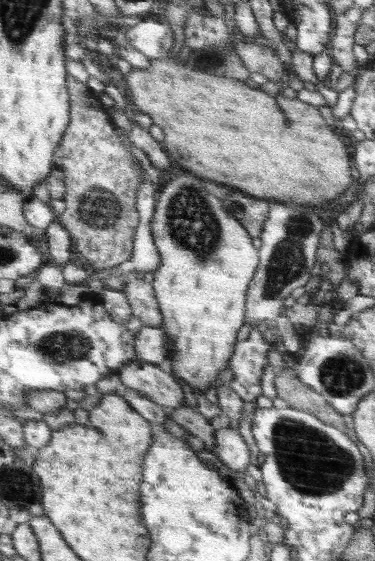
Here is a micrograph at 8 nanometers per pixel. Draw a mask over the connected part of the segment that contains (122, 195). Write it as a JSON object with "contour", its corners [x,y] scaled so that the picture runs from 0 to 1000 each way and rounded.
{"contour":[[[195,135],[181,139],[184,157],[189,162],[189,193],[192,193],[192,216],[189,225],[181,228],[179,239],[171,242],[168,255],[163,257],[160,275],[165,278],[165,301],[173,305],[179,312],[173,319],[173,328],[179,332],[176,351],[171,357],[179,362],[181,376],[173,376],[157,390],[163,399],[171,401],[171,406],[187,410],[192,417],[195,430],[203,433],[203,446],[211,446],[219,455],[245,469],[253,481],[261,480],[307,480],[320,472],[320,469],[331,469],[331,465],[341,465],[352,455],[352,430],[360,430],[360,412],[363,405],[371,403],[371,376],[368,376],[368,348],[371,339],[381,333],[373,332],[368,335],[368,326],[373,326],[373,319],[368,319],[368,305],[363,305],[363,291],[357,291],[357,283],[347,280],[347,273],[341,273],[341,266],[336,266],[336,258],[325,255],[325,244],[317,239],[315,226],[304,221],[304,212],[288,201],[288,193],[267,182],[264,169],[267,166],[256,162],[245,162],[240,155],[229,148],[219,148],[219,144],[208,144]]]}

